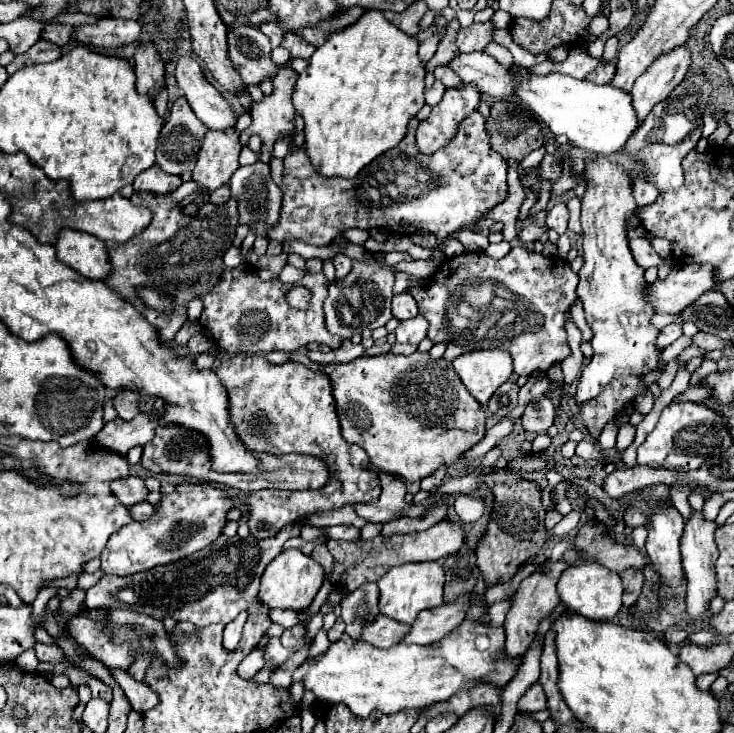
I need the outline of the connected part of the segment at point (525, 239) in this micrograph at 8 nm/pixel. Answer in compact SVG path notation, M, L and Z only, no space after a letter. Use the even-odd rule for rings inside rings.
M528 225L528 227L524 227L524 229L520 231L518 239L520 239L522 243L532 243L532 241L536 241L536 239L538 239L542 233L544 233L544 229L542 229L542 227L536 227L536 225Z

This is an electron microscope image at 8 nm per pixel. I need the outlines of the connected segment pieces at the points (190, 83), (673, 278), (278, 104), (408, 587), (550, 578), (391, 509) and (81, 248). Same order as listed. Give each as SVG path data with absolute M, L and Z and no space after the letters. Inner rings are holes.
M180 57L176 63L176 81L184 91L192 111L208 129L224 131L236 125L236 115L226 99L206 81L198 61L194 57Z
M712 265L674 267L664 281L656 281L648 289L648 301L656 313L678 315L702 293L716 287Z
M280 69L278 77L274 79L274 93L270 97L264 97L264 101L254 103L252 107L252 125L240 133L242 147L248 145L248 139L252 135L258 135L262 139L262 155L260 161L270 163L274 157L274 143L280 135L294 135L294 105L290 101L292 91L296 83L296 73L290 69Z
M438 561L432 563L406 563L392 567L380 581L380 613L400 623L412 625L416 615L424 609L432 609L444 603L444 569Z
M556 561L548 567L542 567L534 573L530 573L518 587L518 591L512 597L512 607L508 611L508 617L504 621L504 629L506 629L506 653L510 657L524 657L528 645L534 639L534 633L538 629L538 623L548 617L552 613L552 609L560 603L558 591L556 591L556 583L562 575L562 571L568 567L568 563L564 561Z
M386 473L386 475L382 475L380 481L382 481L382 493L380 493L378 501L356 507L360 517L364 517L372 523L386 523L400 515L422 515L424 513L426 507L406 505L406 501L404 501L406 487L398 477Z
M64 229L56 243L58 259L88 279L106 279L112 271L106 243L82 233Z

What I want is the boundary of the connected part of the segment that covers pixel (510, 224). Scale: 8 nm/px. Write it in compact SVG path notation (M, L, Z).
M509 166L507 183L509 193L507 199L498 204L485 218L503 222L503 239L510 242L517 237L516 221L520 207L525 198L524 190L519 182L516 166Z

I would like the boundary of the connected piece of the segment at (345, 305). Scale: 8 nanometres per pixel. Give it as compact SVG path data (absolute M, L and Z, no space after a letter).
M368 251L366 261L352 261L352 269L344 281L332 281L328 287L328 297L324 301L324 315L326 327L330 333L350 339L354 333L362 333L364 329L378 329L384 327L392 319L390 299L392 299L392 285L396 269L382 261L382 253Z

